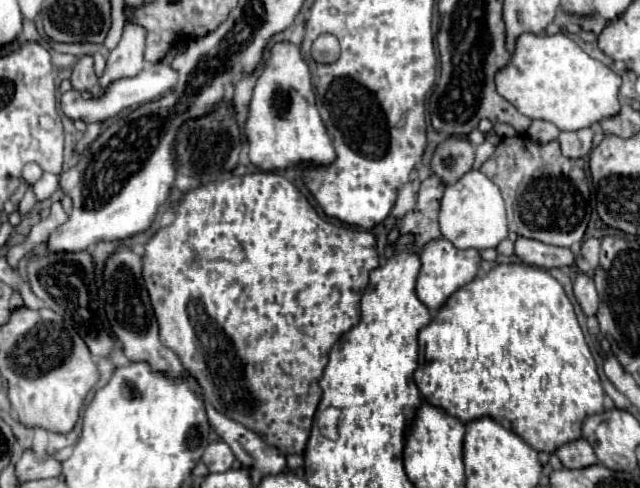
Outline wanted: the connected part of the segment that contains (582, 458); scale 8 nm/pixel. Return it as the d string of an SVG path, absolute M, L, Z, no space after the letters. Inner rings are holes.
M584 438L560 446L556 450L556 456L562 460L562 464L566 468L586 468L586 466L598 462L592 446Z

